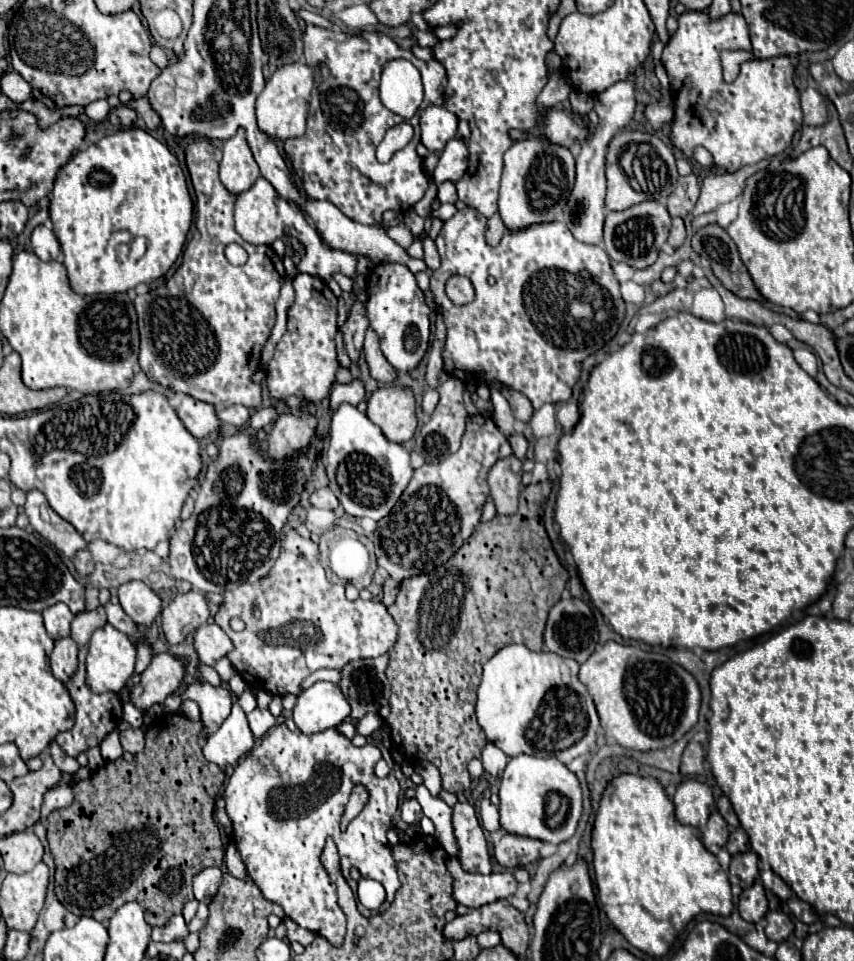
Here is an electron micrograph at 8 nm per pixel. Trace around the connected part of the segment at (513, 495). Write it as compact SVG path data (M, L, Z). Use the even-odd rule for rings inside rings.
M514 456L498 460L490 474L490 498L494 500L496 512L502 516L510 516L518 510L518 494L520 494L520 478L522 478L522 462Z

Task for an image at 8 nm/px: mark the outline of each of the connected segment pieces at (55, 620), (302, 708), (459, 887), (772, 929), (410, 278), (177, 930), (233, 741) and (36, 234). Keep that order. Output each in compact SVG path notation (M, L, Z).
M58 602L58 604L50 606L50 608L46 608L42 612L42 618L44 618L46 632L48 632L48 636L52 640L70 636L70 622L72 622L74 614L70 612L70 608L64 602Z
M316 682L298 696L292 712L300 732L316 734L344 722L350 714L350 704L336 684Z
M448 857L446 866L453 878L452 898L466 908L480 908L508 898L518 888L518 882L510 872L470 874L462 870L457 857Z
M780 910L766 914L766 936L768 936L768 940L774 940L780 944L780 942L788 940L792 934L794 934L794 922L790 920L788 914L784 914Z
M380 263L372 269L368 284L370 328L378 334L386 360L398 372L412 372L424 358L430 336L430 308L424 302L416 276L402 264Z
M178 914L178 916L172 916L172 920L164 928L154 928L152 940L154 942L172 942L184 934L186 934L186 924L184 924L182 914Z
M238 702L232 706L232 714L224 720L224 724L214 732L204 746L204 758L220 768L234 766L240 756L248 754L254 746L254 736L250 734L250 726L246 714Z
M38 226L38 228L32 232L30 244L32 244L34 254L36 254L40 260L44 260L44 262L60 260L60 258L62 258L60 242L58 242L58 238L54 236L54 232L48 230L46 226Z

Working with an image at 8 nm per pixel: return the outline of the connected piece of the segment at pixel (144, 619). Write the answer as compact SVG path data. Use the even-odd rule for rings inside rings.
M128 582L118 588L120 606L134 620L138 628L148 628L162 612L162 598L152 592L144 582Z

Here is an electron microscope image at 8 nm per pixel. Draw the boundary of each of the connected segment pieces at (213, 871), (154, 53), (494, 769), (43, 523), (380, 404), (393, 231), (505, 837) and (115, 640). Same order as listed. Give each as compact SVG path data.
M212 866L194 876L194 896L198 902L210 902L222 882L222 870Z
M157 45L152 47L150 51L150 58L161 70L169 65L169 60L164 50Z
M488 742L482 752L482 764L486 774L492 778L498 778L506 768L506 762L508 762L508 756L500 748L496 748L492 742Z
M32 490L26 494L26 504L24 504L24 512L30 518L30 526L44 536L46 540L50 540L64 556L72 558L78 550L86 548L84 538L76 532L76 528L66 522L64 518L60 518L48 504L46 496L38 490Z
M386 386L376 390L368 400L366 414L376 426L380 426L386 440L398 444L410 440L418 426L414 396L406 388Z
M401 223L396 227L387 228L386 233L405 249L413 242L413 235L404 223Z
M502 834L494 842L494 858L500 866L512 870L520 866L534 864L540 858L540 840L516 836L516 834Z
M106 624L106 626L98 628L90 638L90 650L86 656L86 684L96 694L120 692L124 682L134 672L134 662L136 662L136 648L128 640L128 636L118 632L114 626Z

